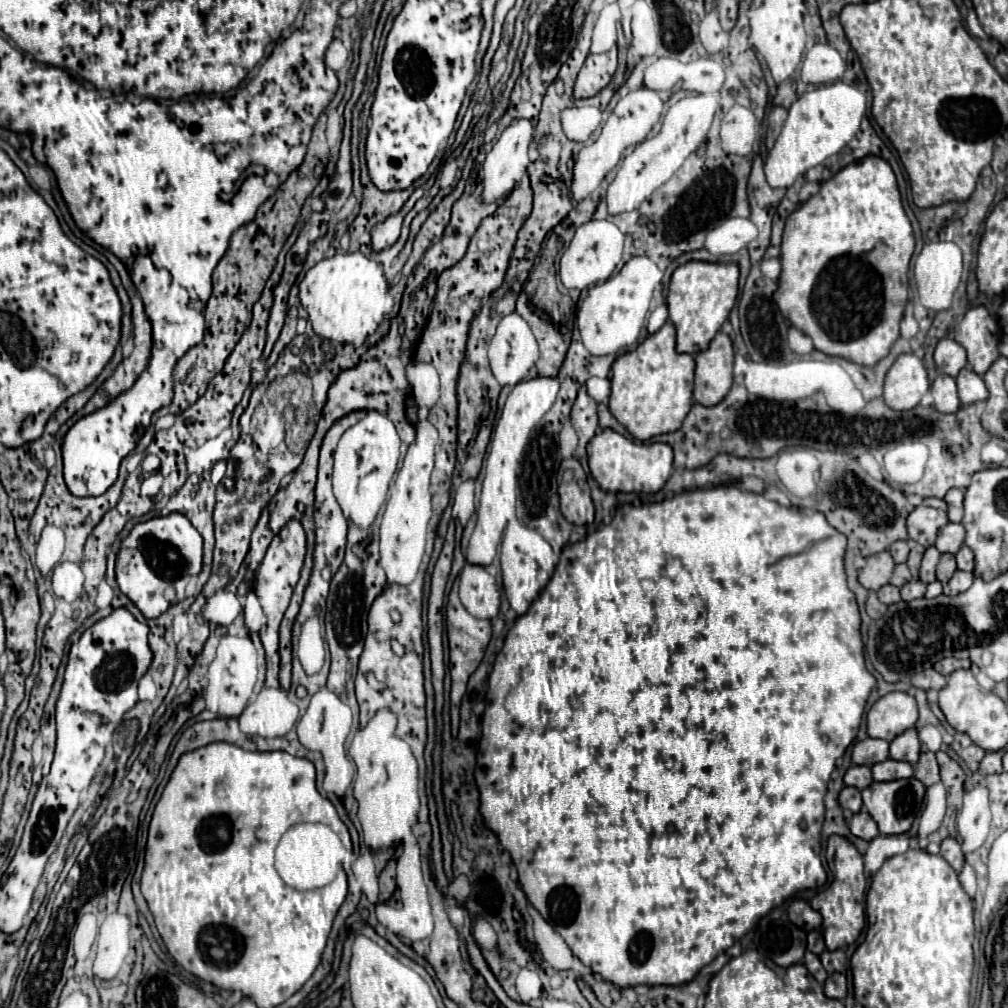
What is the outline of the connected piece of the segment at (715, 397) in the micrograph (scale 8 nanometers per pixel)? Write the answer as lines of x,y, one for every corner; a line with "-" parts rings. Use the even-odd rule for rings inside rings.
718,331
706,351
696,355
696,379
694,399
702,405
720,403
732,385
734,347
726,333

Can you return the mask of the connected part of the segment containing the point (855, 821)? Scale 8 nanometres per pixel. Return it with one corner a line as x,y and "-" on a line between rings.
860,811
856,813
852,819
850,819
850,831
860,837
860,839
866,839
866,841
872,841
876,835
878,835
878,827
874,823
874,819
866,813
866,811

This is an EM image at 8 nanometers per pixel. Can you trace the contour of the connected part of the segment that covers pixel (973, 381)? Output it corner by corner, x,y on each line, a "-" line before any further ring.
968,367
962,369
960,375
956,377
956,383
958,383
958,395
962,405
972,405
972,403
988,399
988,389
984,385
984,379
972,369

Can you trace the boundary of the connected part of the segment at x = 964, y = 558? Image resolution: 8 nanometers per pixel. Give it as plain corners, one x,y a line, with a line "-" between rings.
962,547
958,553
956,553
956,561
958,561
958,569
962,571
974,571
974,553
970,547

